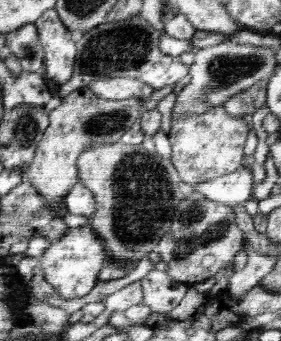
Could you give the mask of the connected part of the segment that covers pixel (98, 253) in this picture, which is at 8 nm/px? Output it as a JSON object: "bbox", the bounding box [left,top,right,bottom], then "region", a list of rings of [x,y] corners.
{"bbox":[38,225,110,300],"region":[[[90,225],[68,228],[68,232],[39,257],[38,266],[42,269],[44,278],[51,284],[58,296],[64,300],[82,298],[94,288],[100,270],[110,260],[108,252],[104,250],[103,240],[93,231]]]}

